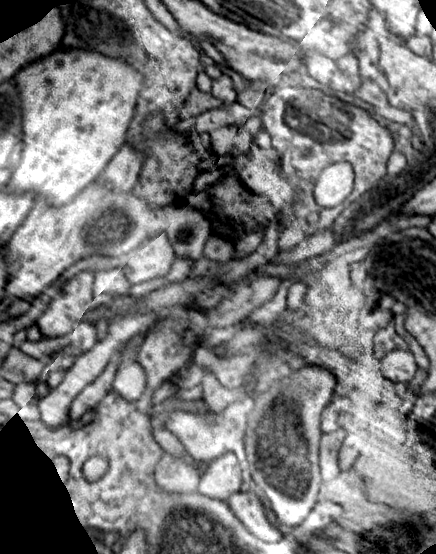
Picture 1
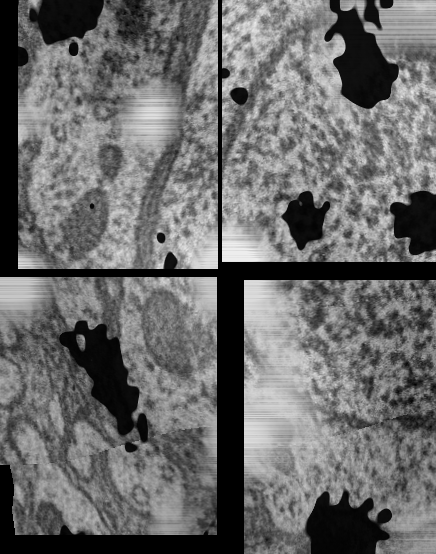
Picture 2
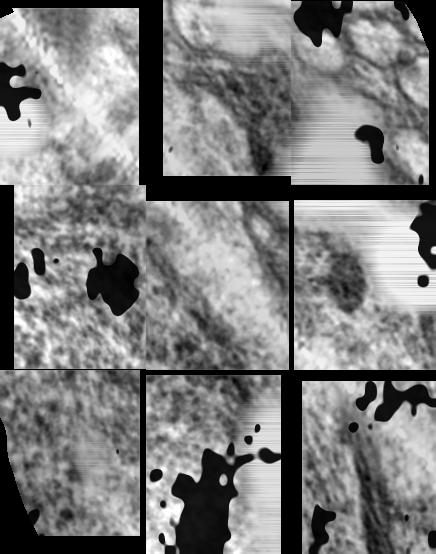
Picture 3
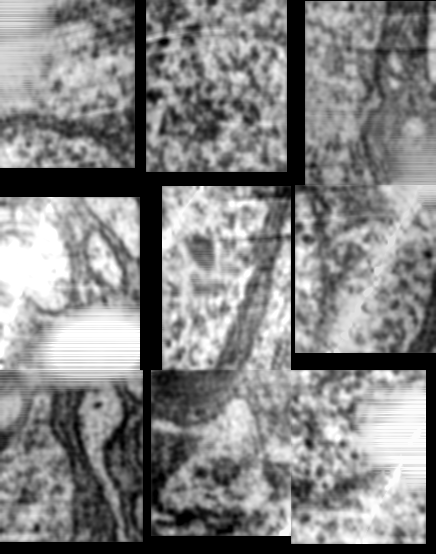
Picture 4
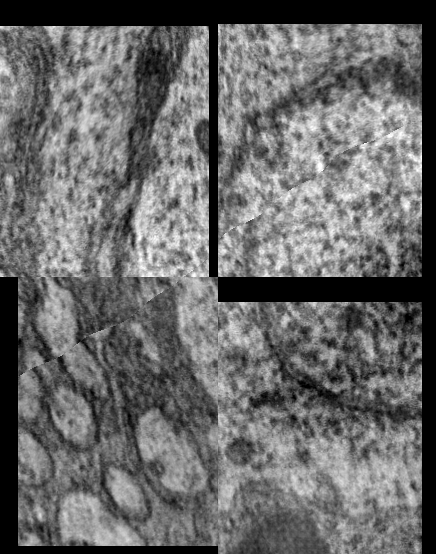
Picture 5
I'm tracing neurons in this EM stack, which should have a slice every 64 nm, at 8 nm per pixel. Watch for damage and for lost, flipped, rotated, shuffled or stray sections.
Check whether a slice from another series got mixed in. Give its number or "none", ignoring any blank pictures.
1

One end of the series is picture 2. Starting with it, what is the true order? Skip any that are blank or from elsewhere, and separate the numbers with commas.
2, 3, 4, 5

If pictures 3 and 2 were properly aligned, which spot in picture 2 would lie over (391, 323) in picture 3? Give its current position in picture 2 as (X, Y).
(68, 162)

